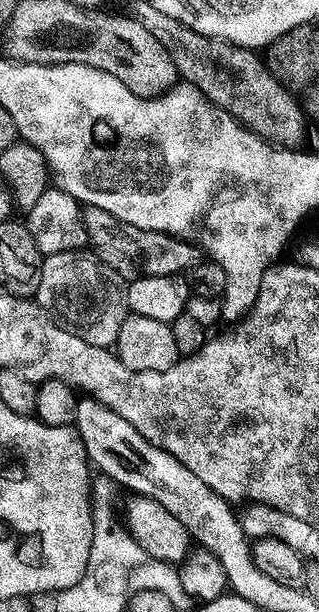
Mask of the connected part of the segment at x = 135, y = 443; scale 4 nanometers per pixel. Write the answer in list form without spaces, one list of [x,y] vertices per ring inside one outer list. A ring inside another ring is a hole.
[[[90,397],[77,401],[81,411],[75,411],[74,428],[79,434],[80,444],[86,449],[88,460],[117,484],[129,489],[132,494],[147,496],[157,501],[163,509],[177,517],[186,528],[188,536],[204,549],[214,553],[225,573],[227,581],[239,571],[251,571],[253,558],[250,542],[245,535],[242,522],[230,507],[230,502],[221,498],[211,487],[205,485],[195,473],[186,469],[172,454],[159,446],[145,441],[123,417],[113,414],[105,417],[105,406]],[[95,419],[95,421],[85,421]],[[111,478],[111,479],[110,479]]]

